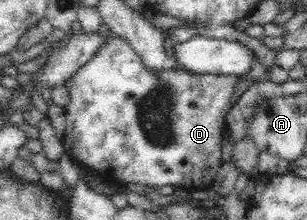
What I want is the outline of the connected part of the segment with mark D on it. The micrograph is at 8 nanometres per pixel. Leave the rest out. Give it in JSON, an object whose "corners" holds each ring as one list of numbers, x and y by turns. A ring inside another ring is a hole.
{"corners":[[108,34,107,39,97,48,95,55,92,55,92,58,86,64,83,64,74,72,70,81,64,84,70,94,70,102,65,106,65,132,61,139,66,155,94,173,98,181,105,182,115,189,124,187,126,184,144,184,155,188,173,186,174,188,185,189,188,192,210,188,217,170,224,164,222,162,222,140,224,139,225,118,228,114,225,109,229,105,239,78,234,74,198,74,186,69,174,70,170,67,167,69,166,76,154,74,144,66,140,55,120,35]]}

